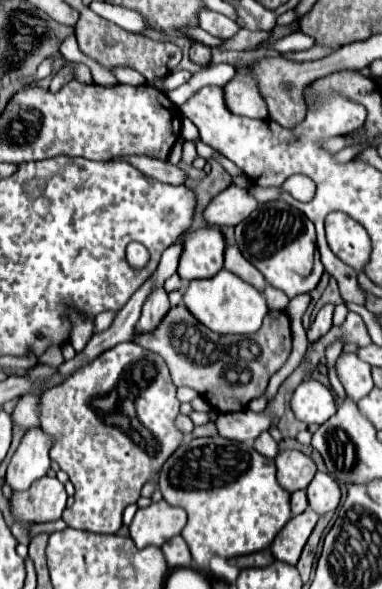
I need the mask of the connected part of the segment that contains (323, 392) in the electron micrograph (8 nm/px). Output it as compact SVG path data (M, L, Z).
M315 379L301 381L293 391L289 405L295 419L305 425L321 425L335 413L333 393Z

